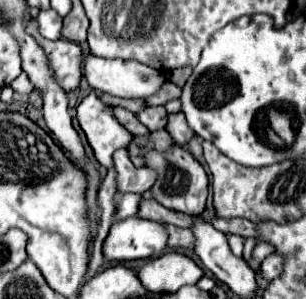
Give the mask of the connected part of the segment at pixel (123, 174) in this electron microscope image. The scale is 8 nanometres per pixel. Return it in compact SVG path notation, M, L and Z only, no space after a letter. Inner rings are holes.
M119 149L115 155L115 169L117 169L117 187L119 193L143 193L149 191L157 181L157 171L149 167L137 169L129 157L127 149Z

